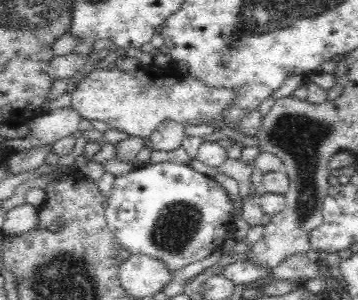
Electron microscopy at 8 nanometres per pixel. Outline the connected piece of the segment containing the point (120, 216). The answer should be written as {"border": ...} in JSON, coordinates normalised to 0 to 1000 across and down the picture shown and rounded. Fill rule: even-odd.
{"border":[[[455,537],[372,560],[321,590],[293,670],[296,740],[335,820],[366,850],[422,850],[483,903],[620,833],[651,767],[651,667],[623,617],[528,547]]]}

